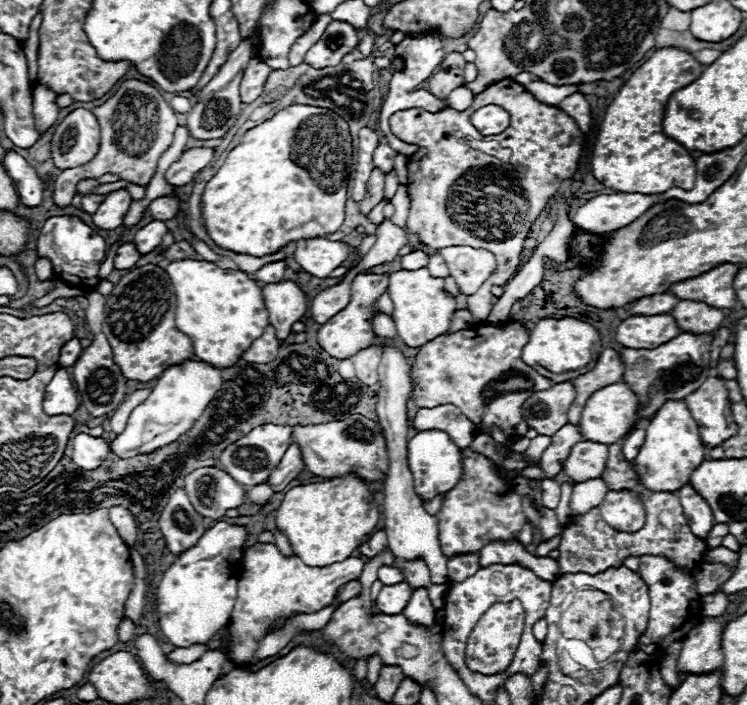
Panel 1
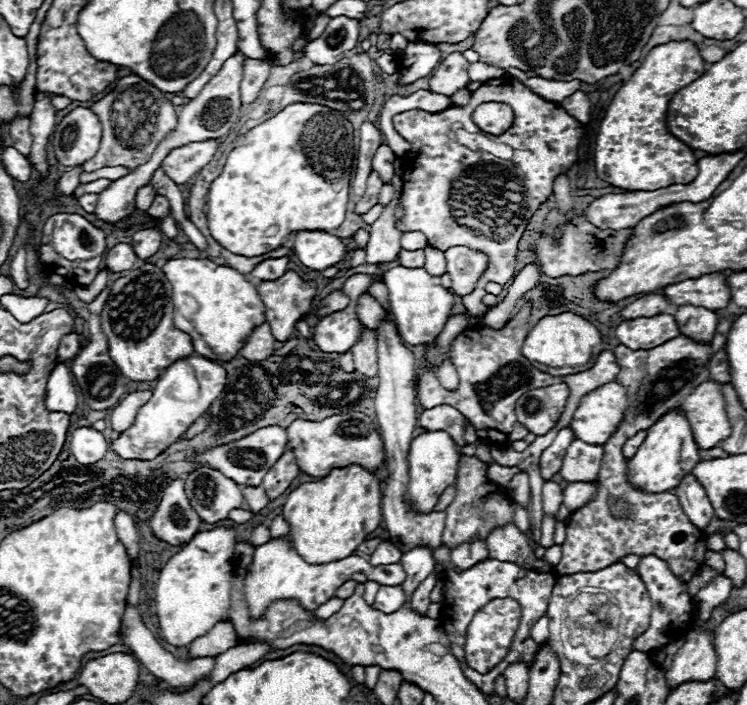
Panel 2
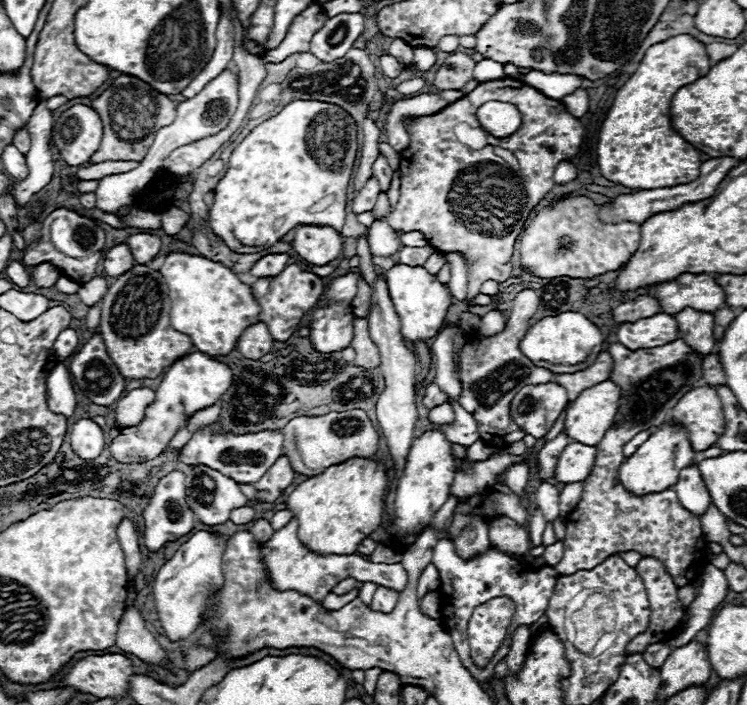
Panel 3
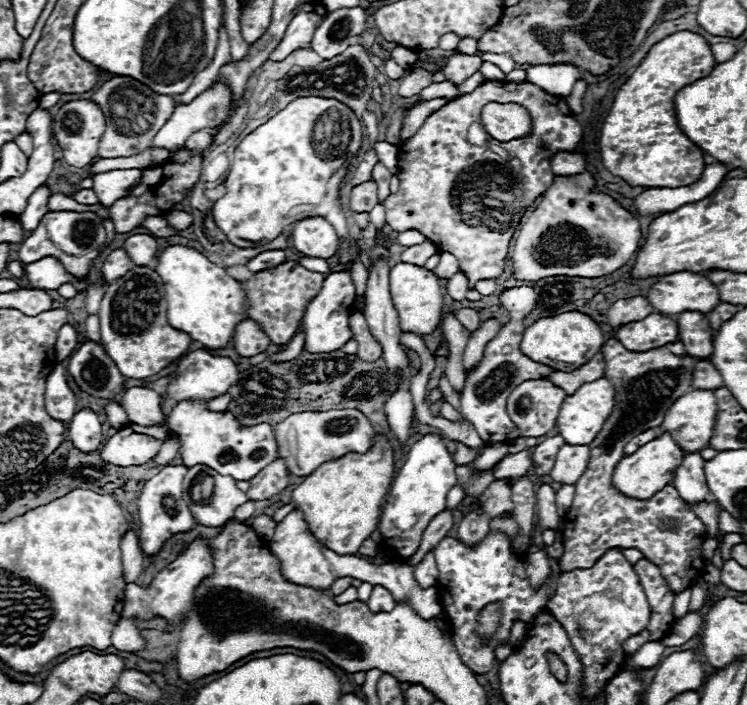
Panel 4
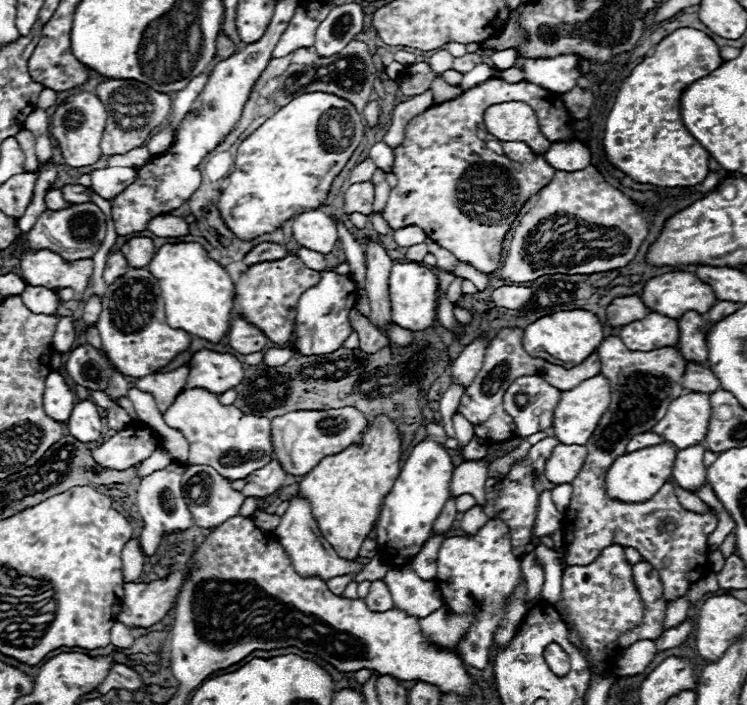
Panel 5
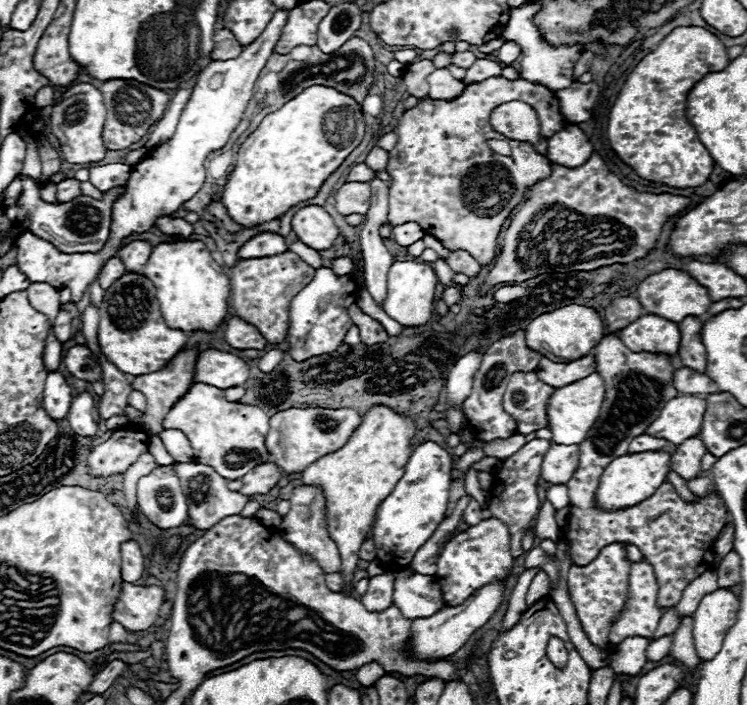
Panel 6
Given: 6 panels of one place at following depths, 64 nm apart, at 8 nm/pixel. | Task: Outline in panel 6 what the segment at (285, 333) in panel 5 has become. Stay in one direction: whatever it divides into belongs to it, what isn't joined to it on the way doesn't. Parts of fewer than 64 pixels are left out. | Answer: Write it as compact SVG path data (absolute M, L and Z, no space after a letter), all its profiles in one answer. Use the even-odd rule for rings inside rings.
M286 250L278 256L238 260L230 268L230 308L238 318L256 326L270 344L286 340L288 330L288 304L290 300L314 278L314 268L308 266L298 254Z

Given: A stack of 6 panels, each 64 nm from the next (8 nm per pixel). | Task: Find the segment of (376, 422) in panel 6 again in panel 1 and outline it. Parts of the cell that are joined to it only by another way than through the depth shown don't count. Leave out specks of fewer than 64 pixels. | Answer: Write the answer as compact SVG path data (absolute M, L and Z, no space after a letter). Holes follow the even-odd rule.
M346 474L288 490L278 508L276 526L286 532L294 554L306 566L328 566L346 560L362 544L364 536L374 532L378 520L380 512L372 486L356 474Z

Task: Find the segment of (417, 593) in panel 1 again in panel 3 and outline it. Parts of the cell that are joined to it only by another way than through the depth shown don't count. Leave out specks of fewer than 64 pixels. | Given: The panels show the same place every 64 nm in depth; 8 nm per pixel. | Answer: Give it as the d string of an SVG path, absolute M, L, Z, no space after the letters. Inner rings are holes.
M430 562L430 564L422 570L422 574L420 574L420 578L418 578L418 598L424 596L424 594L430 592L430 590L436 590L438 586L440 586L440 576L438 576L436 566Z

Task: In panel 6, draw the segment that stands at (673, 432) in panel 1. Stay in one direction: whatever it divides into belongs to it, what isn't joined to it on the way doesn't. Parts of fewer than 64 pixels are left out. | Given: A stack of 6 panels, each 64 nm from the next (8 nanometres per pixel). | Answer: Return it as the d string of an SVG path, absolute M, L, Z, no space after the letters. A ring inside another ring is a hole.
M664 450L626 454L626 456L612 460L600 476L600 484L596 490L598 508L620 510L620 508L630 508L630 506L636 506L636 504L648 500L660 488L660 484L666 482L666 474L670 472L668 464L670 464L670 454Z

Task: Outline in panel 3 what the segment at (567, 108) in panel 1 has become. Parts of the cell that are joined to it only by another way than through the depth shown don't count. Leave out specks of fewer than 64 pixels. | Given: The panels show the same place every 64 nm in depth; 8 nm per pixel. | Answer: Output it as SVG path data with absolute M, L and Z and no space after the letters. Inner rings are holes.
M578 88L572 94L564 96L562 102L566 104L566 110L576 118L580 118L580 116L584 116L588 112L588 94L584 88Z

